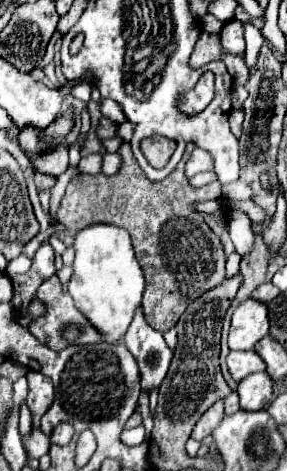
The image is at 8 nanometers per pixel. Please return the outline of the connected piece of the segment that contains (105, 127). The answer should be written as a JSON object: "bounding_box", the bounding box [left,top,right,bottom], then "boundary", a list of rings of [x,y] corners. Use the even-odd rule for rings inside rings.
{"bounding_box":[98,118,116,138],"boundary":[[[100,118],[100,124],[98,124],[98,136],[100,138],[114,138],[116,136],[116,124],[110,122],[108,118]]]}

